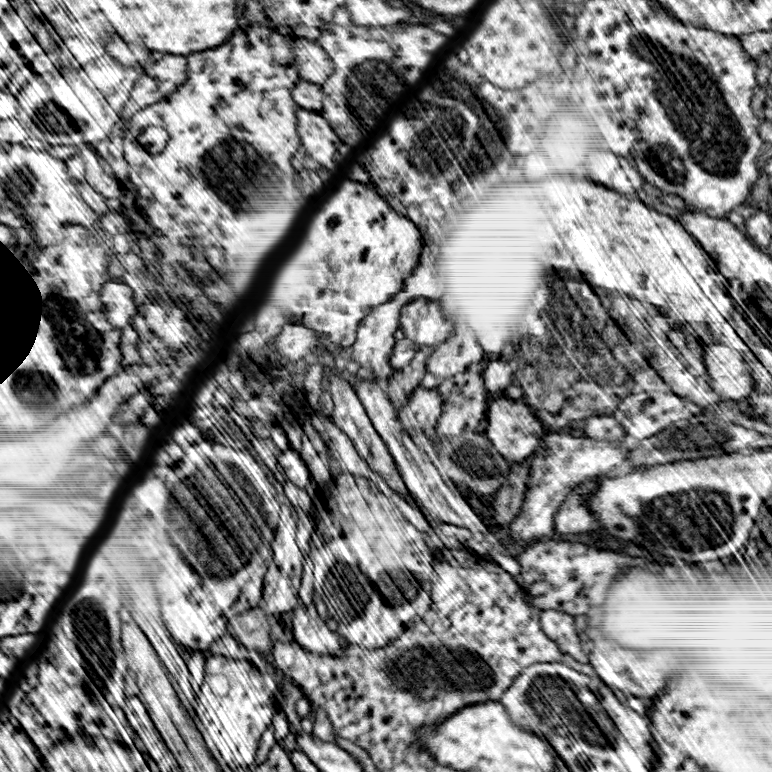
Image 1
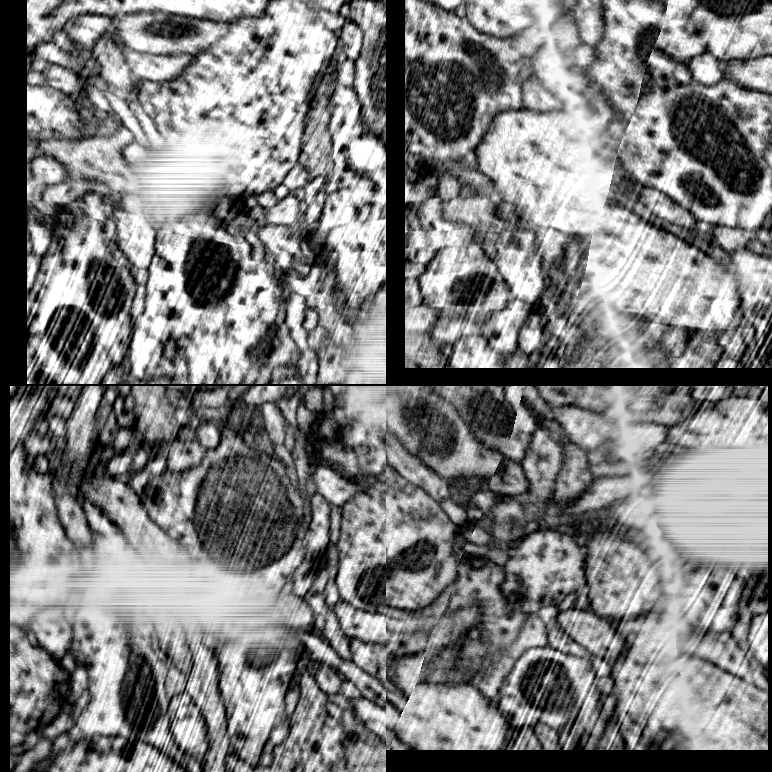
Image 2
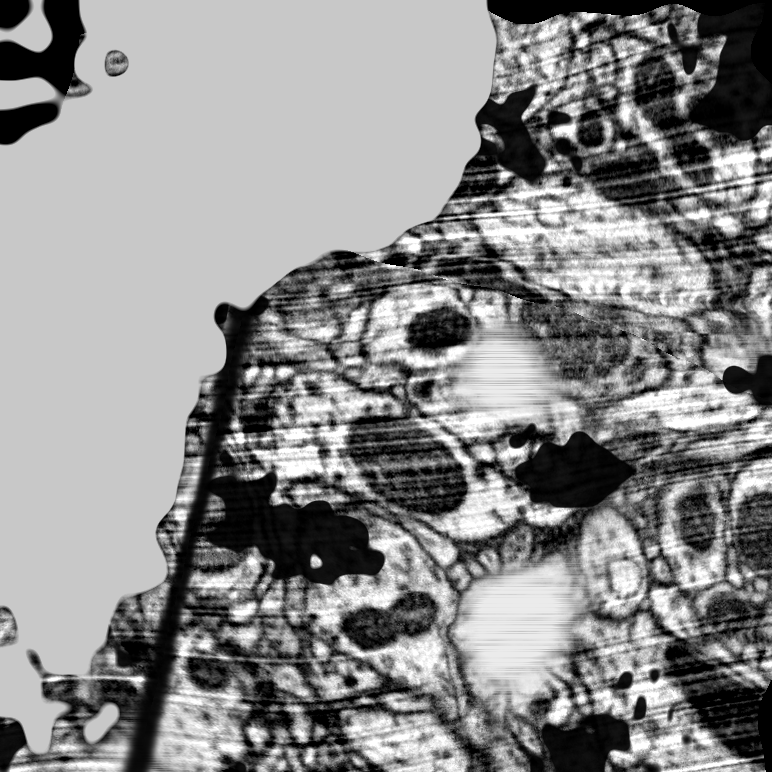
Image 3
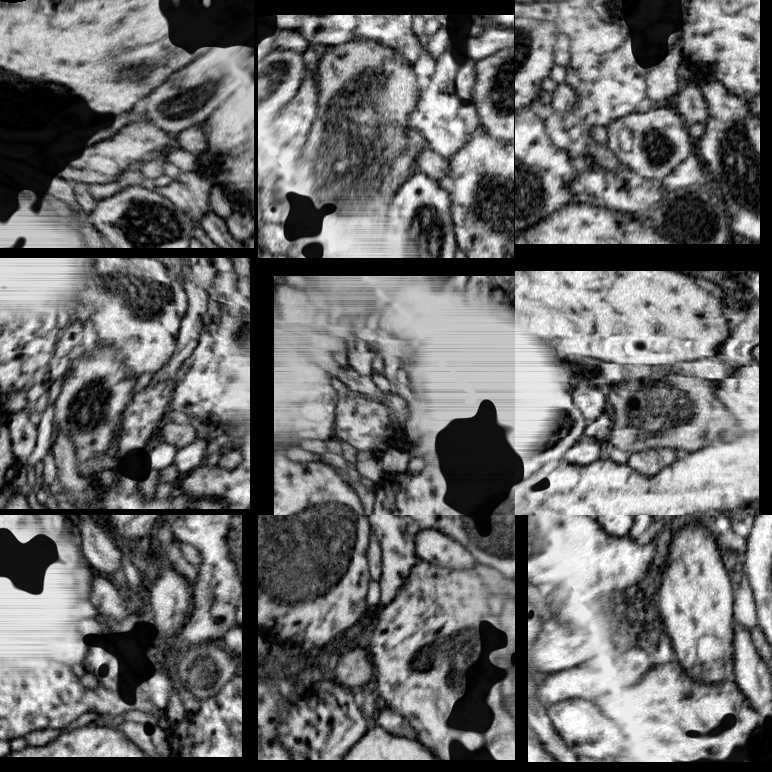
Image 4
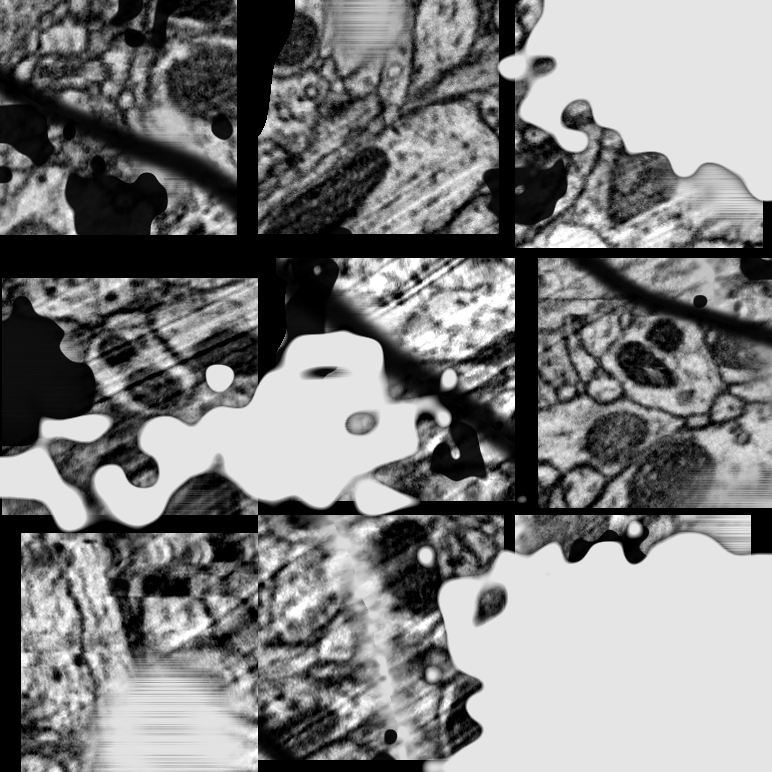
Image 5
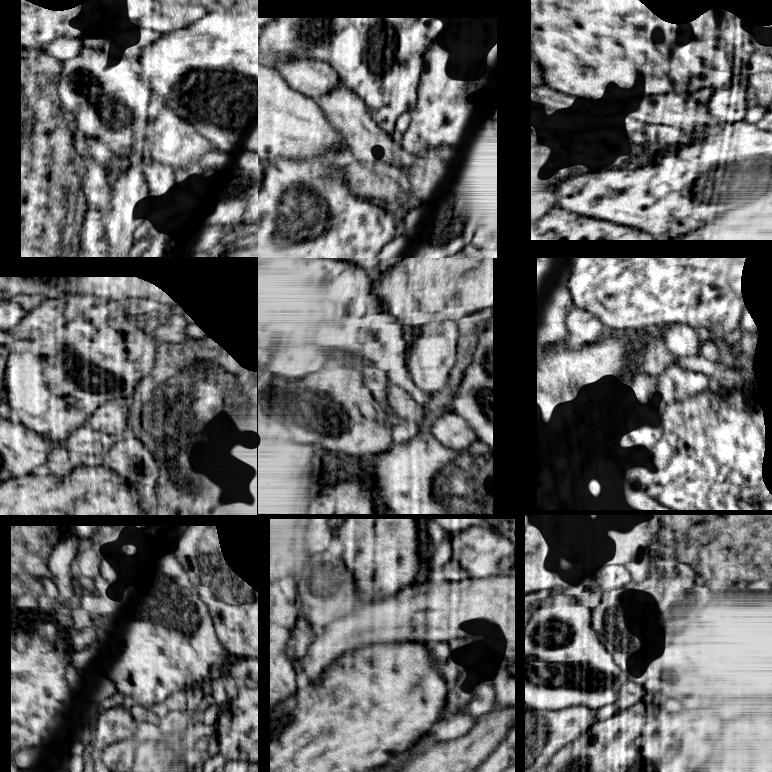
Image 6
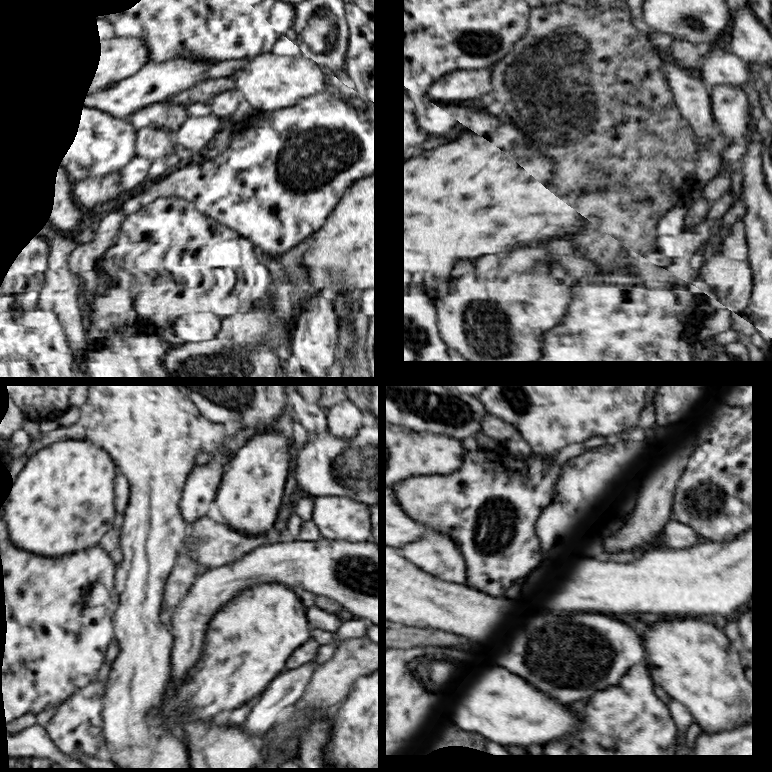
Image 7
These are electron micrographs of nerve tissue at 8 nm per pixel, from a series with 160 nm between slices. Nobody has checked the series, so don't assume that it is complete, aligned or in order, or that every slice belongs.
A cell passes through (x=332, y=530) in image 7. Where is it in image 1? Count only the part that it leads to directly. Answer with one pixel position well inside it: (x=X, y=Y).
(x=514, y=431)

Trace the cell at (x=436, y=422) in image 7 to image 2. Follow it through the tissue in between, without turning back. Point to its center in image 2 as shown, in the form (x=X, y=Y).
(x=462, y=280)

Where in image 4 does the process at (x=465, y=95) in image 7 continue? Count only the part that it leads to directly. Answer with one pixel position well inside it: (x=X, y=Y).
(x=446, y=115)

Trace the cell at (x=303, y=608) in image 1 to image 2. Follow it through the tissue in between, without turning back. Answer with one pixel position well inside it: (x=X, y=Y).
(x=371, y=627)

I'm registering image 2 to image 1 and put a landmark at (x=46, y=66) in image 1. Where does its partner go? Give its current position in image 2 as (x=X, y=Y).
(x=72, y=11)

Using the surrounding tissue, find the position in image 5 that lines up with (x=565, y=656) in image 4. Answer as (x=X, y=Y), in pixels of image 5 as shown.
(x=546, y=148)

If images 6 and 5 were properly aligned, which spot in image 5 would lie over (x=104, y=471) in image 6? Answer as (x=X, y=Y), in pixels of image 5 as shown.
(x=434, y=706)

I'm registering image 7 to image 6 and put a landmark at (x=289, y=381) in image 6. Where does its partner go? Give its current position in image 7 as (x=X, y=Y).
(x=182, y=352)

